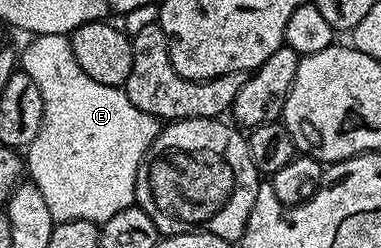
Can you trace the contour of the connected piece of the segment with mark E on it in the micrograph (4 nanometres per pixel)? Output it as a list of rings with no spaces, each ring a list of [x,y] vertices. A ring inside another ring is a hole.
[[[57,33],[31,36],[26,50],[20,53],[20,69],[36,83],[40,99],[44,99],[44,115],[40,131],[24,149],[24,169],[29,180],[40,187],[40,195],[48,206],[55,223],[60,221],[93,221],[112,219],[116,211],[124,211],[135,204],[136,175],[144,155],[158,138],[160,122],[157,117],[140,111],[128,99],[125,88],[105,86],[86,75],[76,63],[69,36]]]

